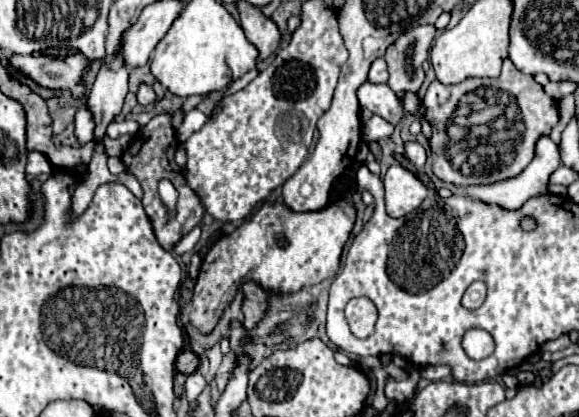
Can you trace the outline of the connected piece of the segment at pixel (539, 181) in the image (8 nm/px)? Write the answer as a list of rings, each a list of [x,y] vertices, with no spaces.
[[[541,137],[537,143],[537,151],[535,151],[533,161],[517,177],[513,177],[509,181],[497,181],[493,185],[467,185],[467,187],[463,187],[463,195],[477,199],[481,203],[487,203],[487,205],[499,205],[501,209],[507,209],[507,211],[521,209],[521,205],[525,205],[525,201],[529,197],[539,197],[539,195],[547,193],[549,177],[559,165],[561,165],[561,159],[559,159],[557,145],[549,137]]]

